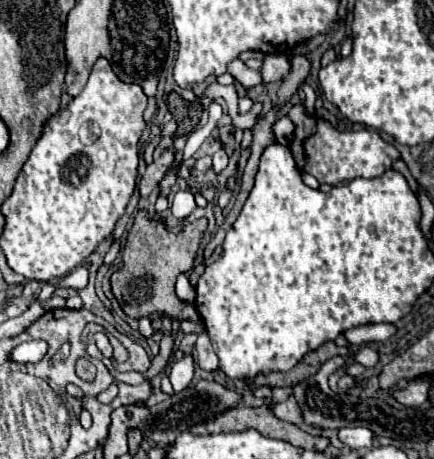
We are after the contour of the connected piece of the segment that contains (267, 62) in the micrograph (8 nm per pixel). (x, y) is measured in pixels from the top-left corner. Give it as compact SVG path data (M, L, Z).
M266 54L264 56L264 64L260 68L260 74L262 74L264 84L278 82L288 72L290 72L290 62L288 62L288 56L286 54Z

